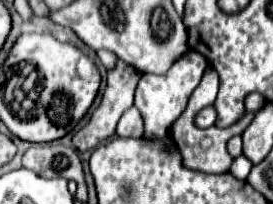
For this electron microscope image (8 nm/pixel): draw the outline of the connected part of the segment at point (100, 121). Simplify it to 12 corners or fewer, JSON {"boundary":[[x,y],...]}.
{"boundary":[[119,61],[107,75],[103,103],[73,135],[77,151],[115,133],[133,105],[139,71]]}

